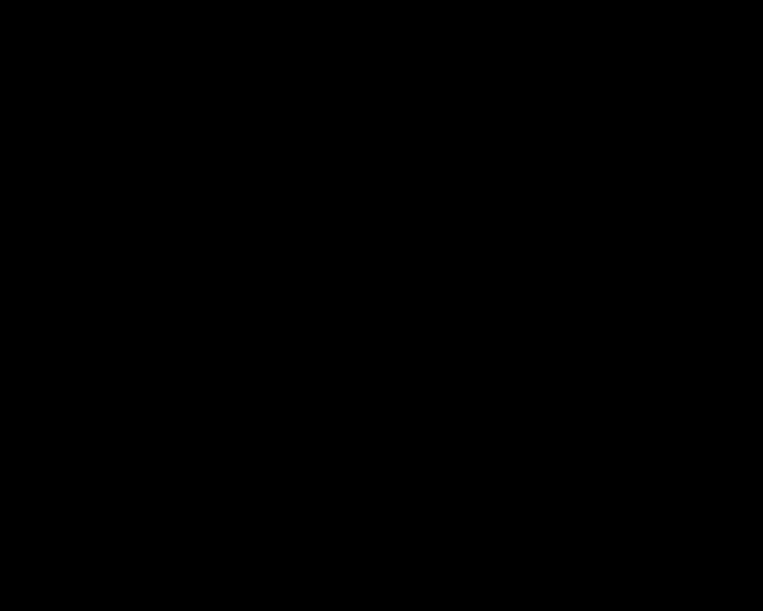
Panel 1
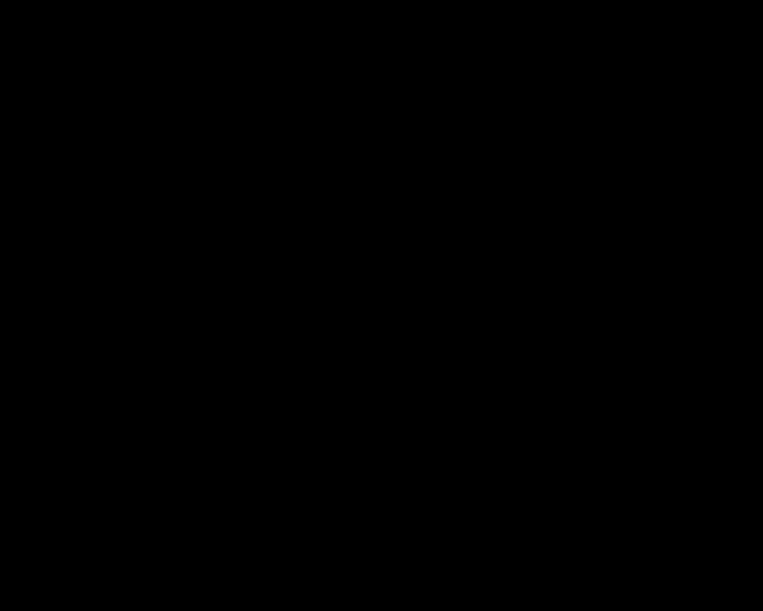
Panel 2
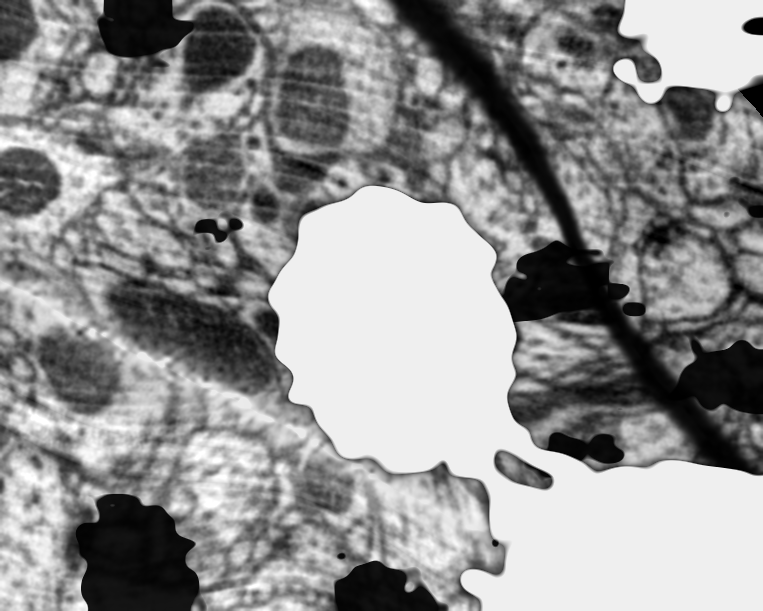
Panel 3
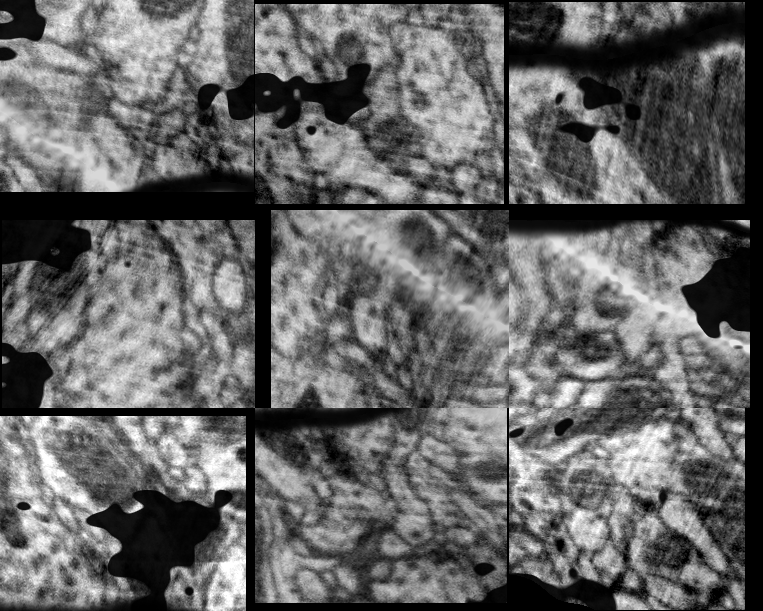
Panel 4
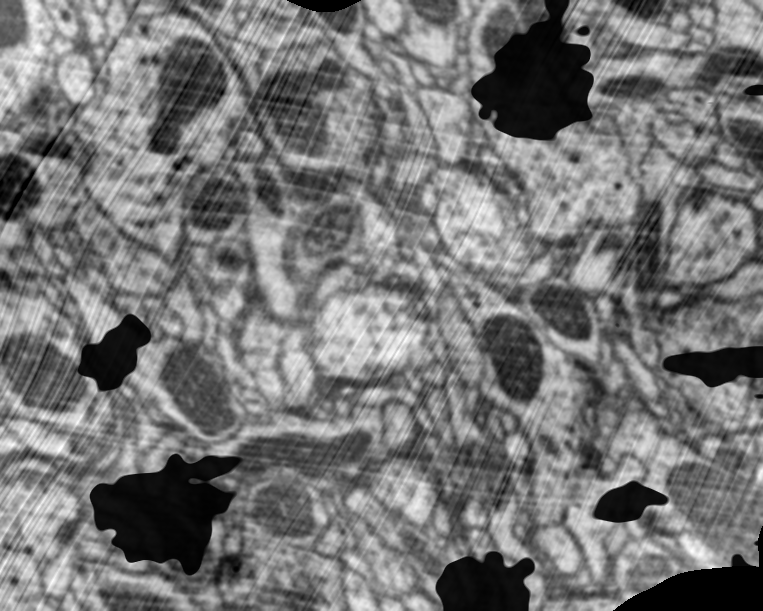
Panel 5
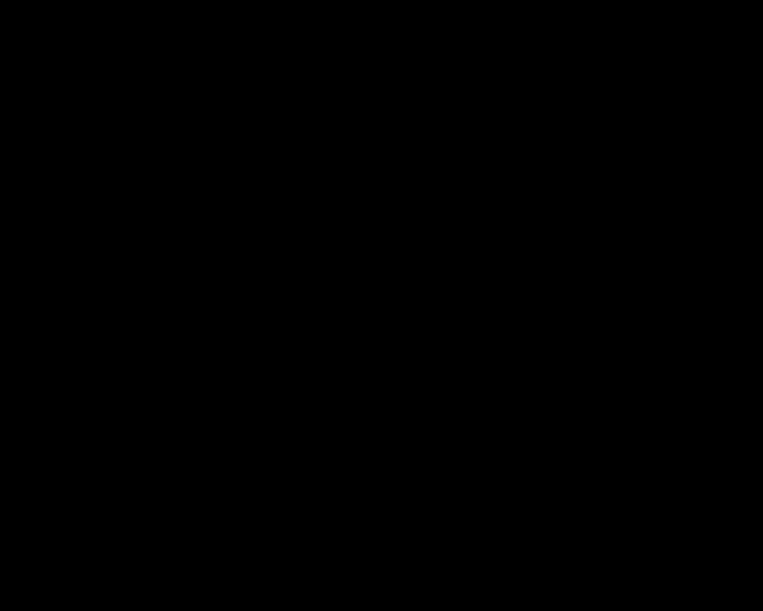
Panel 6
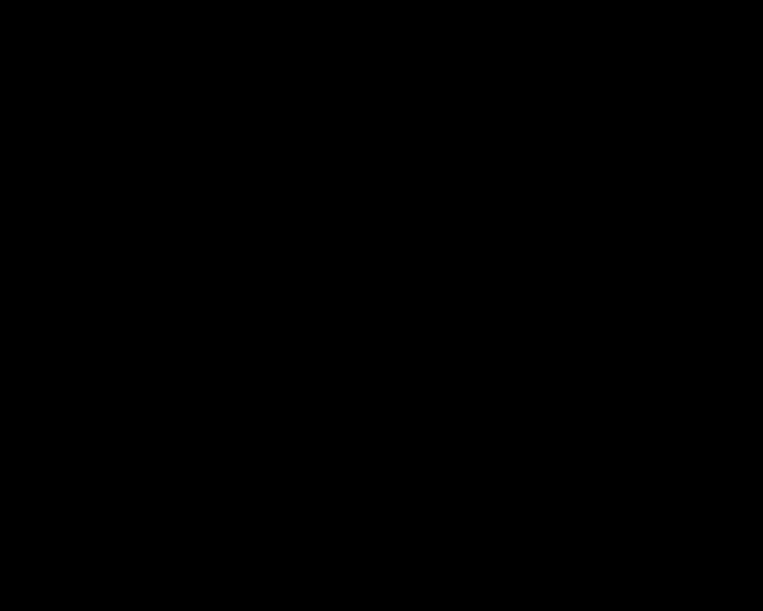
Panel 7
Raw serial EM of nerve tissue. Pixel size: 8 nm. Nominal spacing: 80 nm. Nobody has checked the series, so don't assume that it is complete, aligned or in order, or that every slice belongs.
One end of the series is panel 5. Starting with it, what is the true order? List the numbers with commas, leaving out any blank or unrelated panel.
5, 3, 4

